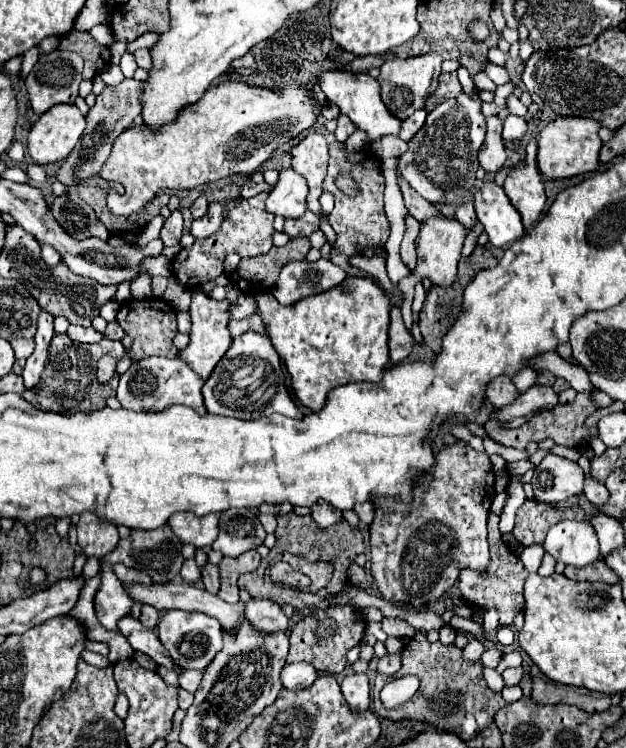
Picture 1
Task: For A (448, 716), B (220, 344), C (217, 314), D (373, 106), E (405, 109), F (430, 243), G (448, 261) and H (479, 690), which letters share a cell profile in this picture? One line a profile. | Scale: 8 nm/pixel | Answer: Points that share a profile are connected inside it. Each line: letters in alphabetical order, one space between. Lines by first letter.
A H
B C
D
E
F G

